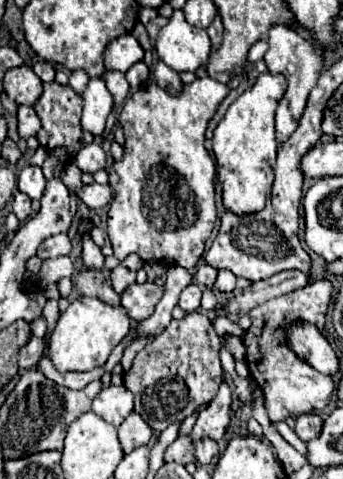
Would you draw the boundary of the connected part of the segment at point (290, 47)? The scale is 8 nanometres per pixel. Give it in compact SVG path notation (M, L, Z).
M274 24L270 26L270 36L268 36L268 52L264 54L264 62L268 66L268 70L272 74L284 74L288 80L288 88L284 98L278 102L276 108L276 138L278 138L278 146L284 146L284 142L294 134L294 130L298 128L300 116L306 108L306 100L310 90L314 88L318 74L322 70L322 54L320 50L316 50L306 38L302 38L296 30L292 30L290 26L280 26Z

